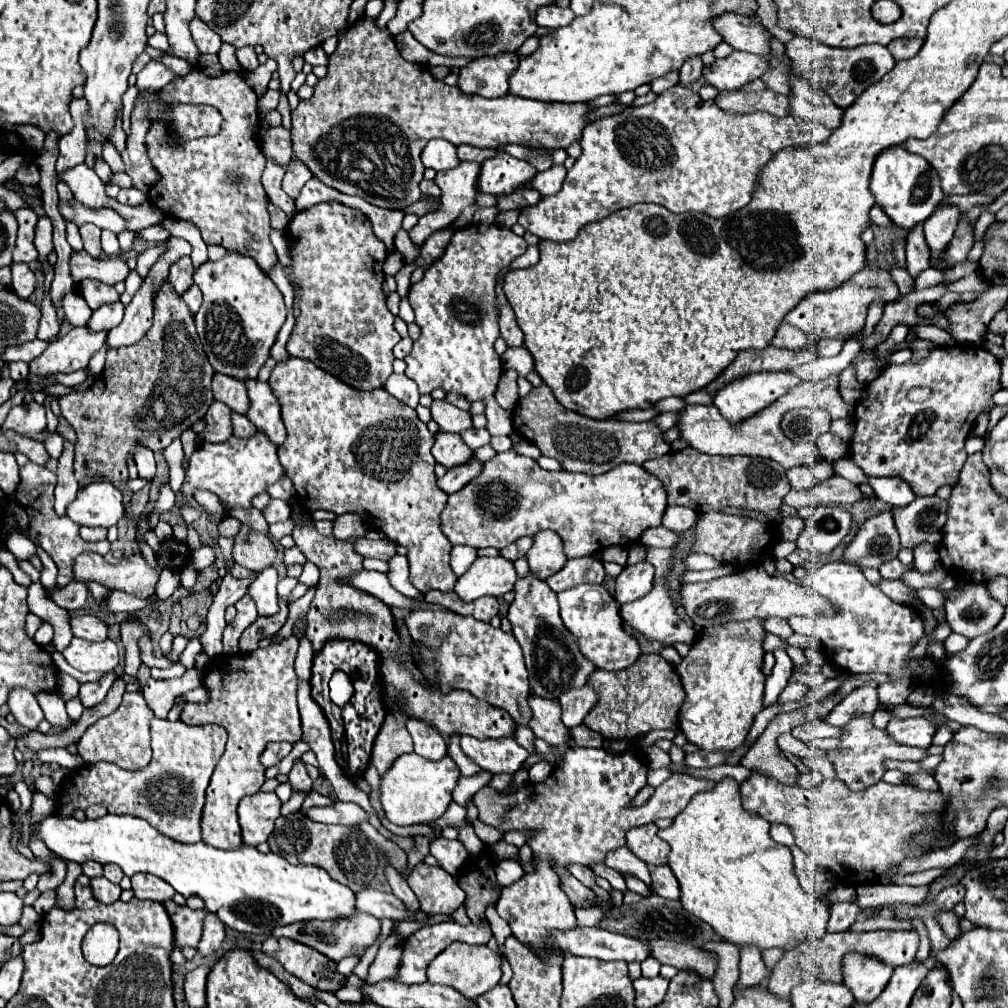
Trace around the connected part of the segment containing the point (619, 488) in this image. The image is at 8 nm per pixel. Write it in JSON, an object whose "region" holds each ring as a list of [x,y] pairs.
{"region":[[[509,450],[483,462],[479,476],[449,496],[441,512],[441,530],[453,546],[463,544],[477,550],[485,546],[501,550],[523,536],[553,530],[563,540],[565,556],[579,558],[597,554],[607,546],[639,542],[647,528],[661,524],[665,508],[663,486],[655,476],[647,476],[643,466],[621,464],[599,476],[551,472],[539,468],[535,460]]]}

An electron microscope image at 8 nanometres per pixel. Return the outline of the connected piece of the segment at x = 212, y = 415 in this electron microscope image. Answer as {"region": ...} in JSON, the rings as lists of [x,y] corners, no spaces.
{"region":[[[213,402],[203,420],[205,420],[205,430],[201,432],[199,440],[217,444],[217,442],[225,442],[233,436],[231,410],[223,402]]]}

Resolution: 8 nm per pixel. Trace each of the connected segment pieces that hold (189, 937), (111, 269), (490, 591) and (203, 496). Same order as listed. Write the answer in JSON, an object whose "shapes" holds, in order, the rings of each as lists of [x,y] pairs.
{"shapes":[[[[167,900],[167,904],[163,904],[169,920],[173,924],[173,932],[175,932],[175,946],[177,948],[197,948],[199,938],[201,938],[201,930],[203,930],[203,916],[207,912],[203,910],[191,910],[187,906],[177,906],[173,900]]],[[[85,250],[73,252],[71,256],[71,276],[75,282],[91,278],[91,280],[99,280],[103,284],[115,286],[117,282],[123,282],[127,274],[129,274],[129,266],[123,256],[93,258]]],[[[501,556],[477,558],[471,568],[457,580],[455,592],[465,602],[473,602],[481,596],[503,596],[513,590],[517,582],[515,568],[509,560]]],[[[197,489],[194,491],[194,498],[201,508],[211,516],[211,522],[218,524],[219,520],[224,518],[225,512],[219,502],[219,498],[215,494]]]]}

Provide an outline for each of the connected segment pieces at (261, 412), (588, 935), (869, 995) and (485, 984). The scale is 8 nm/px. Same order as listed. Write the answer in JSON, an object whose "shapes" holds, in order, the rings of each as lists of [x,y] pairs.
{"shapes":[[[[247,380],[245,386],[251,398],[251,408],[247,412],[247,418],[275,446],[281,446],[285,442],[285,426],[281,422],[281,408],[279,402],[275,400],[275,394],[271,392],[269,384],[259,380]]],[[[575,928],[571,932],[555,932],[555,944],[573,956],[587,956],[597,960],[643,962],[651,956],[651,946],[627,936],[615,936],[601,928]]],[[[847,956],[847,960],[843,960],[843,984],[853,992],[859,1004],[873,1002],[893,976],[893,968],[889,964],[879,964],[879,960],[869,958],[871,956]]],[[[453,942],[443,950],[427,968],[429,982],[445,984],[457,988],[469,1000],[477,1000],[481,994],[489,992],[501,980],[501,954],[489,950],[487,946],[469,946],[463,942]]]]}

